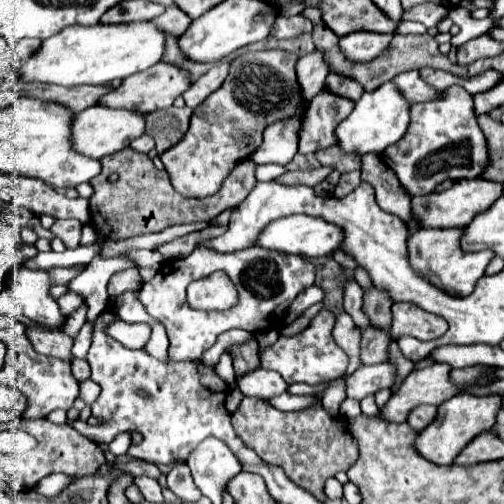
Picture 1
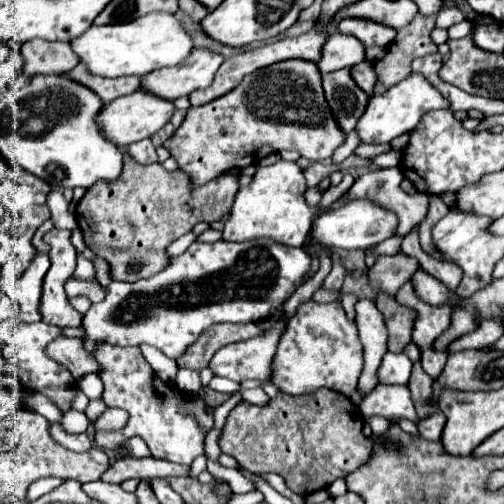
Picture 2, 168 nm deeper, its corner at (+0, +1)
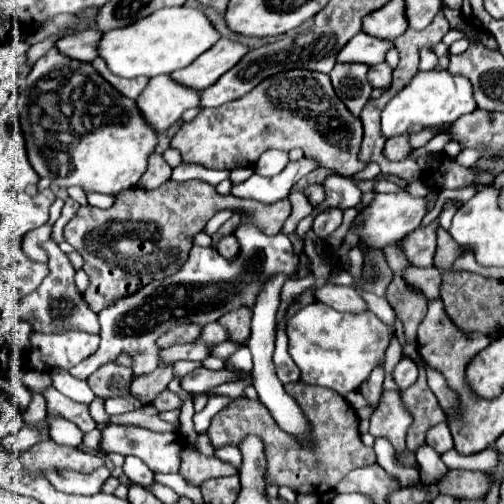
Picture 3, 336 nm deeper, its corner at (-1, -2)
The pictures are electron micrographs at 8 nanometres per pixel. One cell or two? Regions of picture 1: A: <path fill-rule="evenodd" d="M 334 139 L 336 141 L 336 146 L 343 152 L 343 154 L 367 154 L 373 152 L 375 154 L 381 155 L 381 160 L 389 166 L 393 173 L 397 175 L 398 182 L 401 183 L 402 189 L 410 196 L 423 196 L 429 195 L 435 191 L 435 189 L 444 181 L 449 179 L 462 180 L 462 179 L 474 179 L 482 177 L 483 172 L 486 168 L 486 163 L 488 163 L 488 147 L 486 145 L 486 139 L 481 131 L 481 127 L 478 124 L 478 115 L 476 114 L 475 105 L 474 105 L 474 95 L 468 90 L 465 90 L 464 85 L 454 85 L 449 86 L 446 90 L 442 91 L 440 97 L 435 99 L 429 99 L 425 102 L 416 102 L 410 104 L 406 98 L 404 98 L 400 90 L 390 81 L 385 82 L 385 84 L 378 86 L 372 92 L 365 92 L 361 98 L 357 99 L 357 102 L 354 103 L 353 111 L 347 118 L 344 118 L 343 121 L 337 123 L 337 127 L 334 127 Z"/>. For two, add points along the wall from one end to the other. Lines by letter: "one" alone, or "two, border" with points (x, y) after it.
A: two, border (410, 104), (408, 107), (408, 126), (402, 136), (379, 154)

